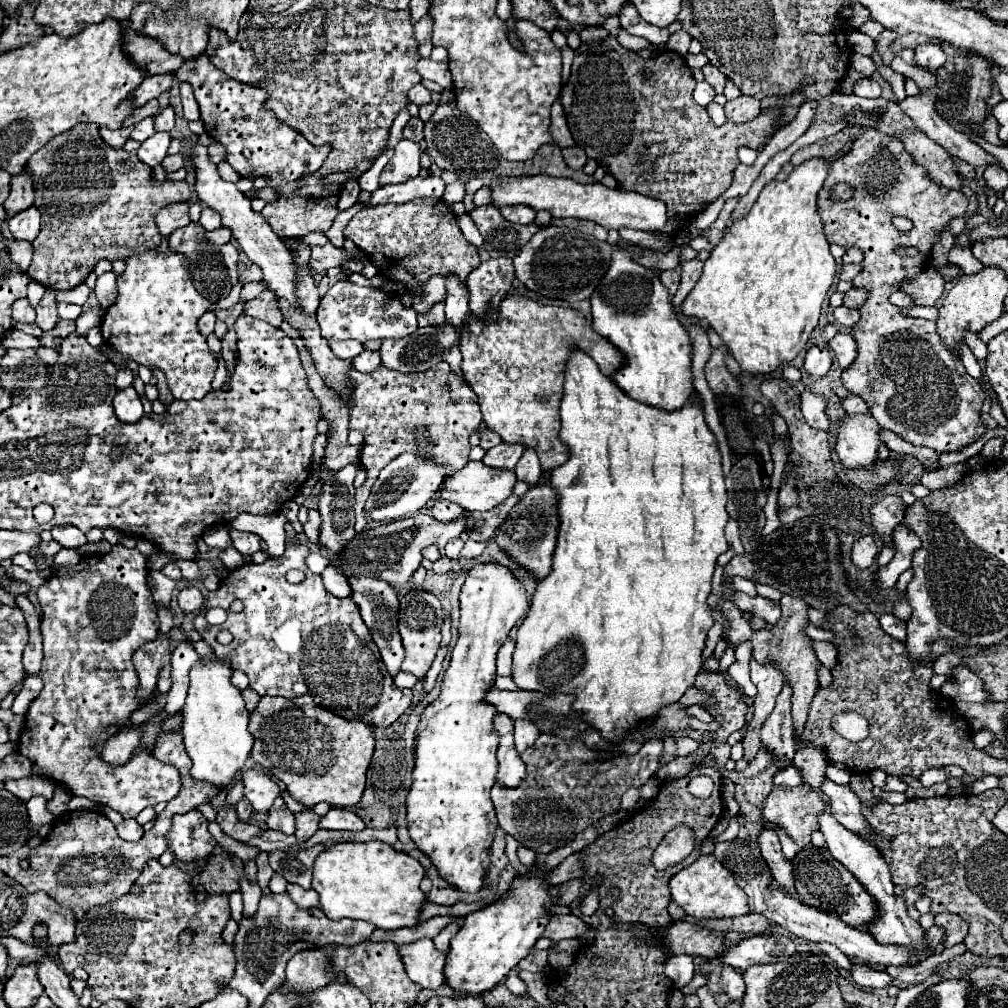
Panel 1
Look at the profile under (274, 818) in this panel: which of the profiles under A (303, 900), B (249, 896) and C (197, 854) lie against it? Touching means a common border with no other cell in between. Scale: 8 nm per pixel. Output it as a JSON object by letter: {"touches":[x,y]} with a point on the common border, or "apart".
{"A":"apart","B":"apart","C":"apart"}

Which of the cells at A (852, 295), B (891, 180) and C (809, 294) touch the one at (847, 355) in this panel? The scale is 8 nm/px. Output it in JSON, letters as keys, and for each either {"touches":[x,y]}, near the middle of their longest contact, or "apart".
{"A":"apart","B":{"touches":[856,349]},"C":"apart"}

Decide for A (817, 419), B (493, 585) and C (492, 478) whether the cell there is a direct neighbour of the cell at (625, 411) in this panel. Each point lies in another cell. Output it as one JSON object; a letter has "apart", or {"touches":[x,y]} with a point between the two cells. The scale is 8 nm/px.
{"A":"apart","B":{"touches":[528,608]},"C":"apart"}

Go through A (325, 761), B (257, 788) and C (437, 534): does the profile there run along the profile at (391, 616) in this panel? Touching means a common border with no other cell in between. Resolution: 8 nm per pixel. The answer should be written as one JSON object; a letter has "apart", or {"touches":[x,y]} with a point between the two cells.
{"A":"apart","B":"apart","C":{"touches":[374,577]}}

